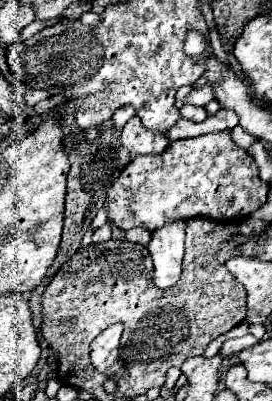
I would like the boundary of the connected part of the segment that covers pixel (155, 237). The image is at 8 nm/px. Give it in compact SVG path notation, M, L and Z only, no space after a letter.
M172 221L152 233L148 251L154 259L154 285L160 289L172 287L180 277L184 259L184 229L186 221Z

